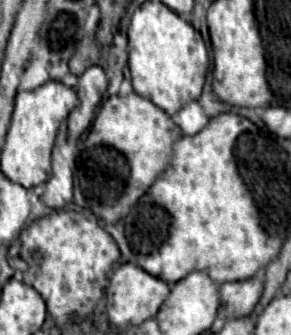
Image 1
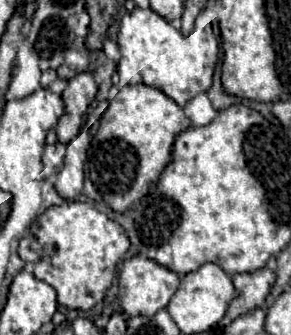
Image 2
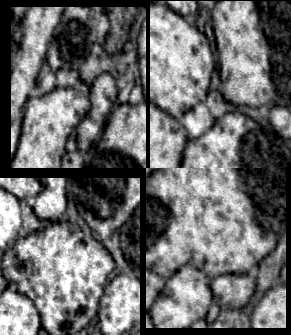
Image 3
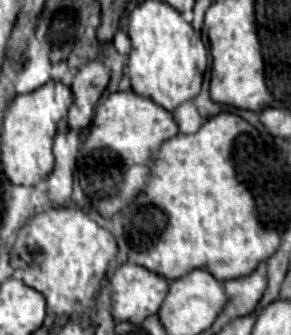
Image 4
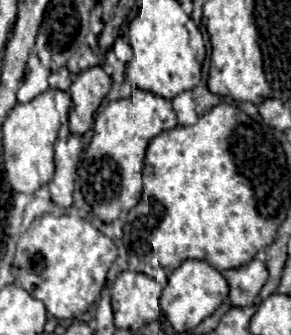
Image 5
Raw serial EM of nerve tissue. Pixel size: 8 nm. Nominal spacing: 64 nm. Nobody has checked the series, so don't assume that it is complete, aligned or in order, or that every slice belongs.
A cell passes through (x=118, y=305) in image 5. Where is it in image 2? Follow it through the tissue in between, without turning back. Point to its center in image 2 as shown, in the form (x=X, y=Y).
(x=145, y=286)

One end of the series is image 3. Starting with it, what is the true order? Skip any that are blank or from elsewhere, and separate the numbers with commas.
3, 1, 2, 4, 5

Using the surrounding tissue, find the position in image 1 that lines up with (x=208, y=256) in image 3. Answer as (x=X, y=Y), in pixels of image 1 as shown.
(x=214, y=264)

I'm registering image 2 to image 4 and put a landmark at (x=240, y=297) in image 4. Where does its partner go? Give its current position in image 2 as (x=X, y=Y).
(x=251, y=289)

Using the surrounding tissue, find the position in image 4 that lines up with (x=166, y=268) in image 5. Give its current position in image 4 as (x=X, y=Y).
(x=167, y=277)

